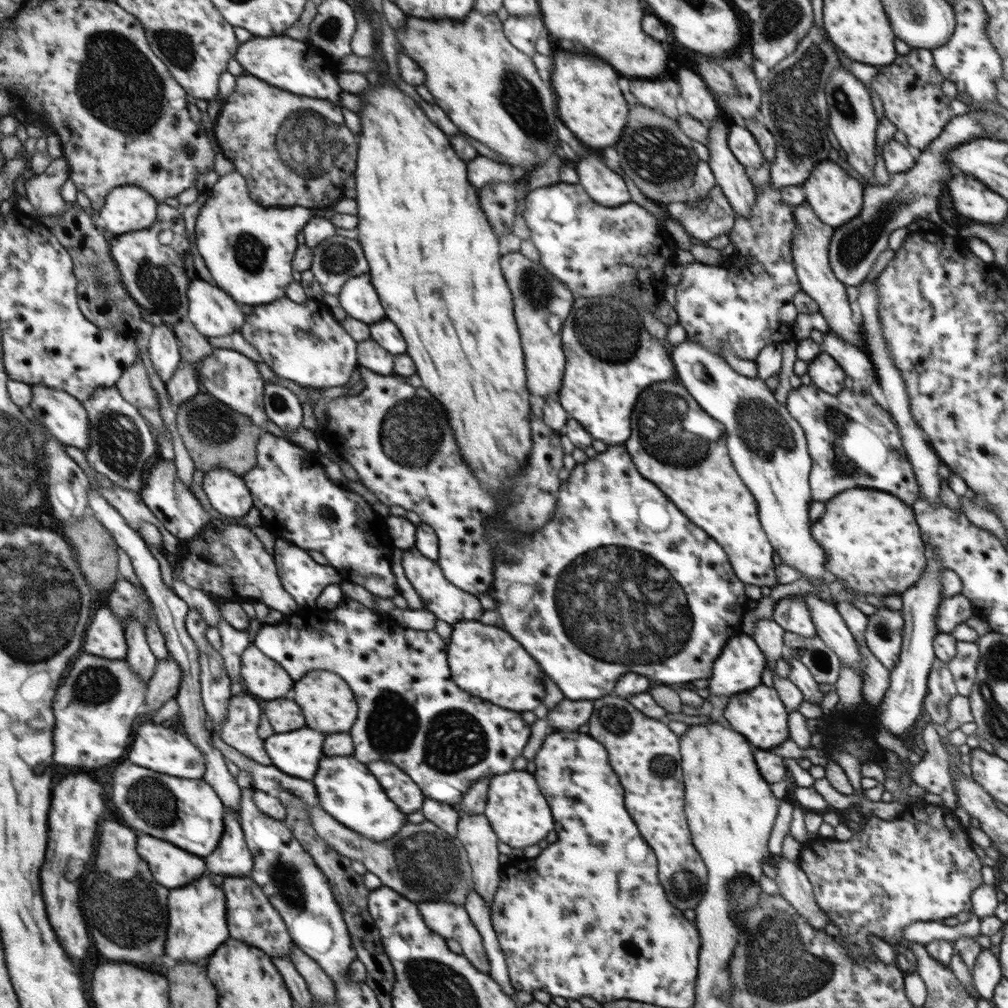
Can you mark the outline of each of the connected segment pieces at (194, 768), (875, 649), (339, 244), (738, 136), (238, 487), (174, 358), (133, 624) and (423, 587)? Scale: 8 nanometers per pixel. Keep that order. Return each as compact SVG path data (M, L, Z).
M143 721L138 727L138 732L135 732L135 736L134 744L130 746L130 752L128 752L128 760L132 760L134 764L142 764L142 768L154 768L154 772L164 772L168 776L190 780L202 778L204 770L208 770L198 746L174 730Z
M886 604L877 608L873 615L868 615L868 624L864 631L866 644L870 652L890 671L901 655L904 623L901 611L890 609Z
M336 235L314 247L310 270L325 293L338 295L348 279L368 274L367 263L357 240Z
M730 124L727 143L744 167L760 168L765 161L755 136L744 126Z
M215 468L204 474L202 487L212 508L224 517L241 518L256 506L244 478L228 468Z
M167 324L153 325L152 334L148 338L147 350L158 376L165 383L177 370L181 362L180 342Z
M131 616L128 622L124 622L124 627L127 644L125 660L128 661L134 673L138 674L138 677L142 677L144 681L148 682L149 678L156 673L159 660L154 657L148 647L144 625Z
M413 546L403 551L402 564L406 578L411 582L423 602L423 608L433 612L438 620L444 620L450 625L462 620L480 620L484 610L479 598L446 580L441 566L436 560L424 556Z

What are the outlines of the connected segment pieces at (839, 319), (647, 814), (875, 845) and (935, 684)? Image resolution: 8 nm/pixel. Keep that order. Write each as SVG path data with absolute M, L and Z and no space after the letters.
M803 205L794 208L796 231L792 239L792 264L801 286L801 293L811 296L818 303L819 311L825 319L825 329L838 335L840 339L860 349L865 348L862 326L859 327L852 319L852 308L846 297L846 285L838 280L831 270L829 262L829 248L834 237L834 228L824 225L816 213Z
M604 696L594 702L588 734L608 750L610 766L620 776L624 786L626 808L642 838L646 838L658 858L659 881L668 900L681 911L696 908L706 892L708 873L707 866L704 866L702 858L692 846L692 836L684 814L684 784L678 736L660 720L645 716L628 700L618 696Z
M923 802L922 804L908 803L905 810L893 820L881 820L872 815L867 822L867 826L862 831L850 837L850 840L836 841L832 838L818 836L815 840L808 841L804 845L798 863L813 886L813 893L815 894L817 905L827 914L829 920L832 921L843 934L847 942L846 952L848 952L850 960L858 960L858 958L866 958L866 960L868 960L875 955L874 948L872 948L872 945L869 943L868 935L879 936L882 940L888 942L888 944L893 945L903 937L904 928L913 922L942 922L943 919L956 916L959 912L971 912L972 902L970 901L970 896L972 896L972 892L974 892L978 886L983 884L982 873L980 872L983 865L980 863L980 859L972 849L971 838L967 831L964 818L943 806Z
M936 657L933 660L932 668L927 679L928 693L924 700L923 709L928 712L931 718L930 724L934 726L948 724L950 720L950 700L957 695L957 688L954 684L948 663Z

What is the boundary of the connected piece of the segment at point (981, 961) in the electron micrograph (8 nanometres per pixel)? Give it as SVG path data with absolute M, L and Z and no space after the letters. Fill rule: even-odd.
M984 948L970 972L973 976L973 986L979 992L981 998L990 1001L996 985L1003 977L998 956L993 954L989 949Z

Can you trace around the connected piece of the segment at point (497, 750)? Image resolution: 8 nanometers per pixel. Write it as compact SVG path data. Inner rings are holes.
M346 596L321 625L322 630L314 634L314 642L310 638L310 644L300 646L294 642L294 622L278 622L278 626L264 624L253 644L266 656L278 661L294 682L308 671L324 670L340 676L348 684L358 704L358 715L349 730L354 744L352 755L358 762L368 765L382 760L395 764L421 788L426 798L454 807L477 780L510 772L514 760L523 756L524 746L530 739L530 726L518 712L472 696L454 683L447 661L447 643L435 629L423 631L408 628L402 634L400 627L398 632L387 630L382 628L378 612Z

